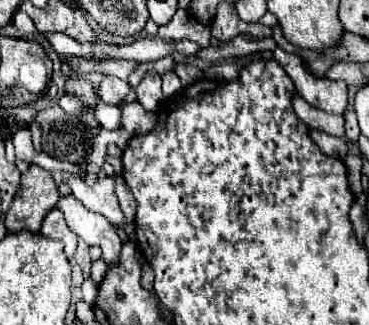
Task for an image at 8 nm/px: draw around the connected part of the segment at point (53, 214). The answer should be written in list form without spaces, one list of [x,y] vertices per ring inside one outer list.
[[[52,209],[52,211],[44,217],[40,233],[42,233],[44,237],[62,241],[62,243],[64,243],[64,253],[66,253],[68,259],[74,255],[76,245],[78,245],[78,235],[68,229],[68,225],[66,225],[66,221],[64,221],[64,215],[62,215],[58,209]]]

